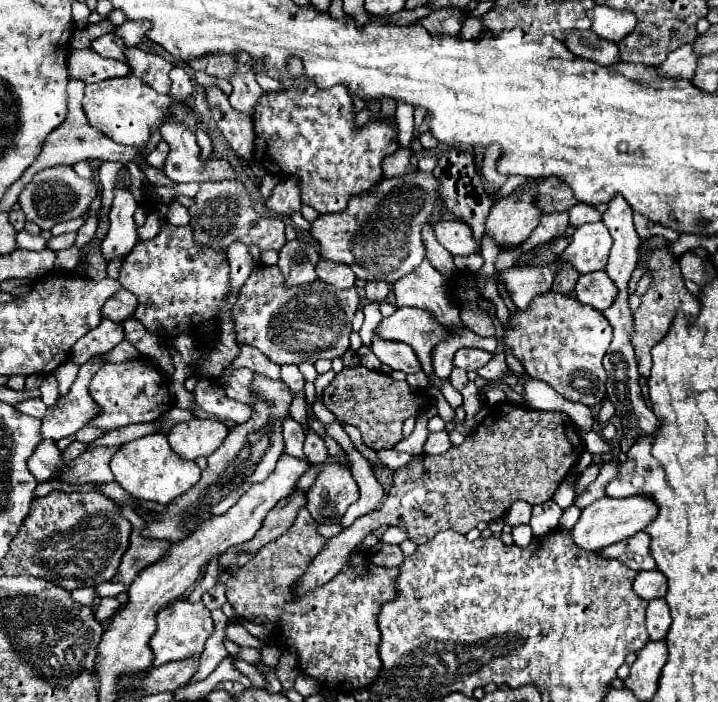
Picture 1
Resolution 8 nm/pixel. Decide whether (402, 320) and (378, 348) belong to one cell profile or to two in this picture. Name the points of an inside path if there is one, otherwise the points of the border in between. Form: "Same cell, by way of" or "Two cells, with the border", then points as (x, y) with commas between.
Two cells, with the border (373, 335), (385, 338), (385, 341), (404, 342), (404, 344), (411, 346), (411, 349), (414, 350), (418, 360), (421, 362), (421, 369)

